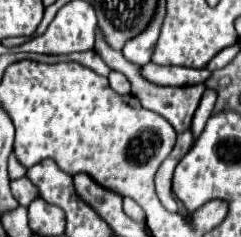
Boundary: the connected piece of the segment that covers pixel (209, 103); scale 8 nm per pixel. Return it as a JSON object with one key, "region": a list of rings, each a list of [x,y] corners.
{"region":[[[207,88],[204,92],[199,107],[193,116],[191,123],[191,132],[196,141],[202,133],[209,117],[212,114],[217,100],[217,93],[214,89]]]}

